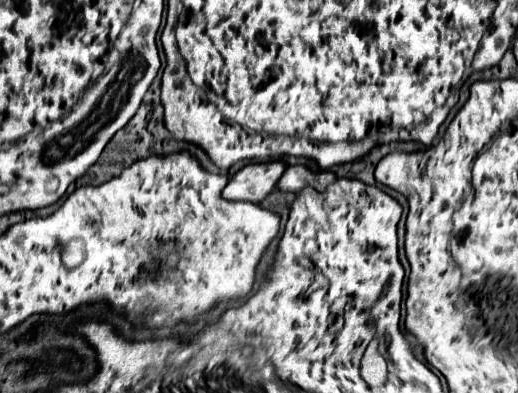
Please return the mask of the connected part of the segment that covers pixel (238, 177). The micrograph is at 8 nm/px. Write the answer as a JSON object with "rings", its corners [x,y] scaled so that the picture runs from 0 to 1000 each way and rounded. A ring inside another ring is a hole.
{"rings":[[[546,412],[481,417],[442,453],[427,499],[434,509],[473,509],[496,519],[535,473],[535,458],[542,453],[546,438],[550,438]]]}

